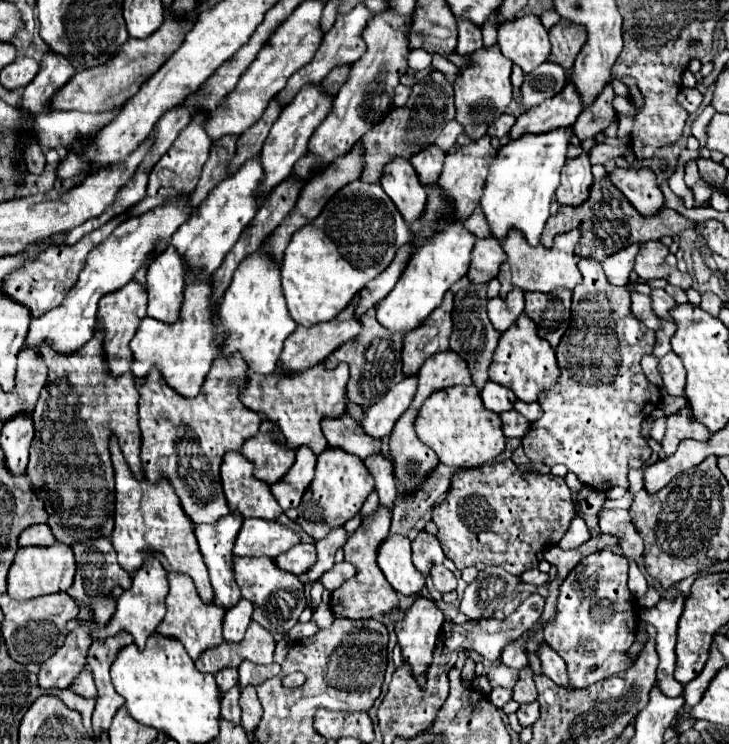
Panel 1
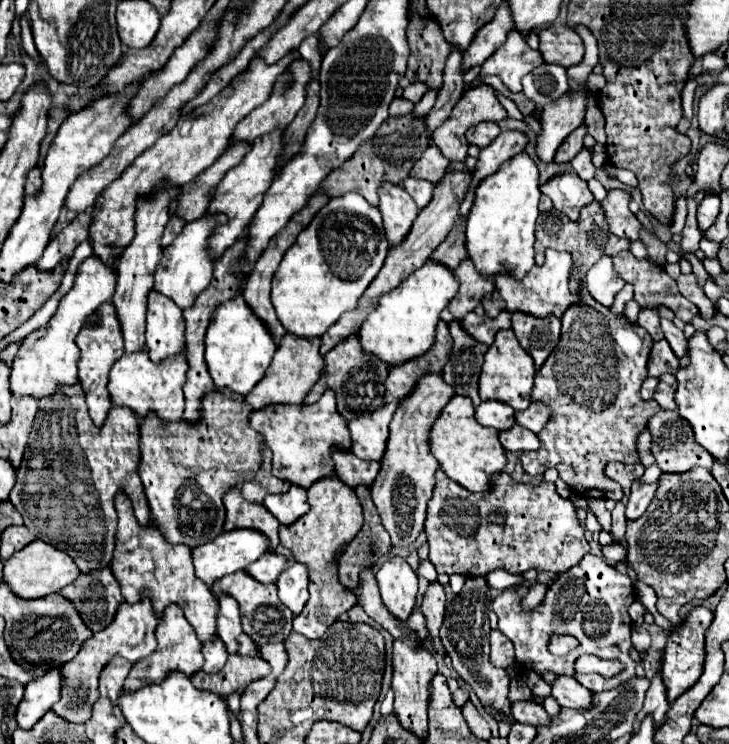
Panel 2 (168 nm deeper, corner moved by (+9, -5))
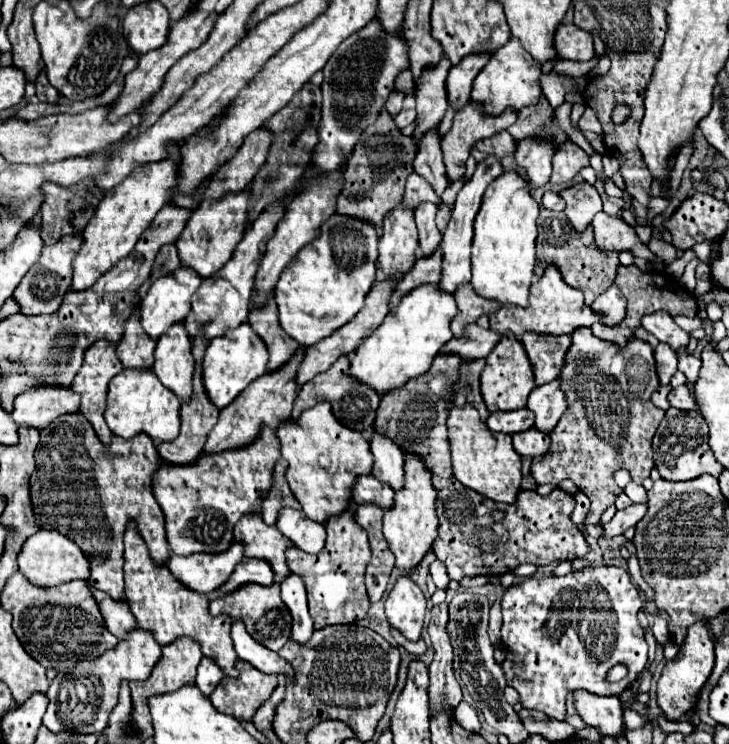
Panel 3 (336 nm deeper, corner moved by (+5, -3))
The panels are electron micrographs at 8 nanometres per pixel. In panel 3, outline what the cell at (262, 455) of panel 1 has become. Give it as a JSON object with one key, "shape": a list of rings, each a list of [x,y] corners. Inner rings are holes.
{"shape":[[[281,458],[281,462],[275,464],[275,470],[273,470],[273,486],[261,498],[261,518],[265,520],[265,524],[275,524],[277,510],[283,508],[283,506],[301,508],[299,502],[297,502],[297,498],[289,490],[289,484],[285,482],[285,466],[287,466],[287,462],[283,458]]]}

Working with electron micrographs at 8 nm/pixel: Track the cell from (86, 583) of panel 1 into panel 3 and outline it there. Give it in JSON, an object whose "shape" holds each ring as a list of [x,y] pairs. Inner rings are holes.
{"shape":[[[89,584],[89,590],[93,594],[93,598],[97,600],[97,606],[101,610],[101,616],[105,620],[105,626],[111,634],[115,634],[117,638],[125,638],[125,634],[137,626],[127,600],[113,600],[109,594],[105,594],[103,590],[97,590],[95,586]]]}

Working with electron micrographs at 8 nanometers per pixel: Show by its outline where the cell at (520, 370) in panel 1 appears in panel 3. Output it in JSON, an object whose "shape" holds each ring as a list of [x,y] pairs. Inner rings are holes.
{"shape":[[[503,334],[499,344],[491,350],[491,354],[485,358],[491,372],[487,372],[487,366],[481,372],[481,392],[483,400],[489,408],[489,412],[497,410],[519,410],[525,408],[527,396],[535,386],[535,376],[533,376],[533,366],[525,354],[523,344],[513,336],[513,334]]]}

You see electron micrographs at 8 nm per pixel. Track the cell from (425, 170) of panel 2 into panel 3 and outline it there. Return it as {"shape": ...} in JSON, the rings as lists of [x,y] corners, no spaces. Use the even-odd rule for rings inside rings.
{"shape":[[[411,172],[409,178],[407,178],[407,184],[405,184],[403,202],[405,202],[409,208],[415,208],[415,206],[417,206],[419,202],[423,202],[423,200],[441,204],[441,198],[435,194],[433,186],[431,186],[423,176],[419,176],[417,172]]]}

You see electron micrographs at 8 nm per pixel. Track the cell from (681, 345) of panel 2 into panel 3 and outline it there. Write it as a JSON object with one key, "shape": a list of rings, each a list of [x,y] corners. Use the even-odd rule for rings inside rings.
{"shape":[[[681,346],[681,348],[677,350],[677,356],[679,356],[679,370],[687,376],[687,386],[693,388],[691,384],[697,380],[697,372],[699,372],[699,368],[701,368],[701,360],[699,360],[697,356],[689,354],[689,352],[687,352],[687,346]]]}

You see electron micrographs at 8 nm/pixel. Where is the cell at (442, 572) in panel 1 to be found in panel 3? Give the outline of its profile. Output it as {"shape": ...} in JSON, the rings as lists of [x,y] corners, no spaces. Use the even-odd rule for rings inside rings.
{"shape":[[[435,604],[431,608],[431,622],[427,626],[435,658],[429,666],[429,698],[431,698],[431,714],[437,710],[451,706],[455,708],[461,702],[461,686],[453,674],[453,648],[449,642],[447,626],[447,604]]]}

